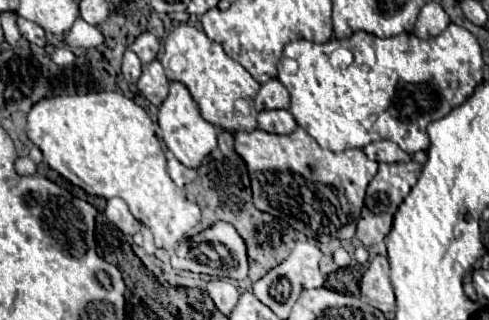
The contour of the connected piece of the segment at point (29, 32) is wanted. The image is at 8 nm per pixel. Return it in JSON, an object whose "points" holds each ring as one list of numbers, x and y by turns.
{"points":[[19,17,19,19,17,19,17,25,19,25,21,35,23,35,29,43,35,43,35,45,39,45,39,47,49,45,49,39,47,39,45,31,43,31,37,23,31,23,31,21,27,21,27,19]]}

